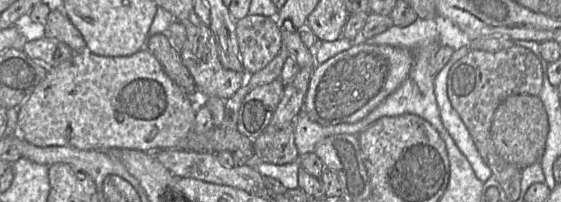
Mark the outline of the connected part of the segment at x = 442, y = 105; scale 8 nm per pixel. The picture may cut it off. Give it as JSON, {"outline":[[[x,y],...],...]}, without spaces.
{"outline":[[[464,46],[453,52],[445,66],[435,75],[434,93],[443,125],[467,158],[478,179],[484,183],[491,177],[492,171],[481,158],[468,129],[452,107],[447,94],[447,76],[450,68],[469,51],[470,48]]]}

